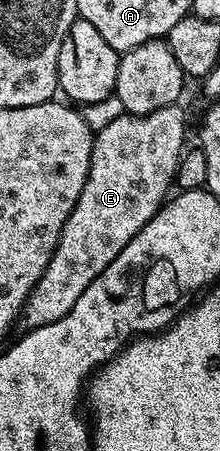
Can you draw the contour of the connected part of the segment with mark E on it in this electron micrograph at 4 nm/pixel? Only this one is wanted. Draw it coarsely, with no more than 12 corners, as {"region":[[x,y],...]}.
{"region":[[173,104],[120,112],[24,301],[62,320],[169,197],[184,144]]}

